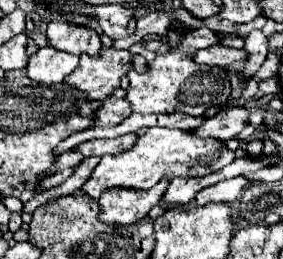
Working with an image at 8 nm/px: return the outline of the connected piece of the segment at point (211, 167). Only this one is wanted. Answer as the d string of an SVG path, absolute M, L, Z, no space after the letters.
M149 128L133 148L121 152L121 154L109 154L103 156L89 180L81 186L81 190L97 200L103 190L109 188L133 188L133 190L149 190L163 178L173 180L173 178L199 178L207 176L225 164L231 164L235 160L235 154L229 152L221 140L215 138L197 138L189 134L189 130L169 130L169 128Z

